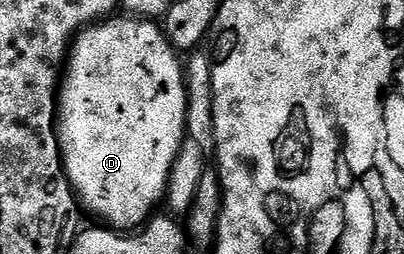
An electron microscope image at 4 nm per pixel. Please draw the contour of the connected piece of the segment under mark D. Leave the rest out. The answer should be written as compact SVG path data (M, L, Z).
M111 16L106 20L100 20L82 30L79 31L75 36L75 41L71 43L71 49L69 51L69 61L65 66L65 73L61 78L61 85L57 91L57 133L59 135L59 152L63 156L63 171L67 174L68 181L71 182L71 189L75 193L78 205L82 207L84 211L88 210L91 214L96 214L99 218L104 218L105 221L111 222L107 223L110 229L115 232L131 232L136 228L142 227L144 223L152 217L154 208L158 202L162 203L164 201L167 192L167 177L171 174L171 166L175 162L175 157L179 155L179 150L183 147L185 141L185 131L187 129L187 80L185 77L185 66L181 61L179 63L180 55L171 46L171 41L167 39L166 34L163 33L162 29L154 21L151 20L140 20L138 17L132 16Z

